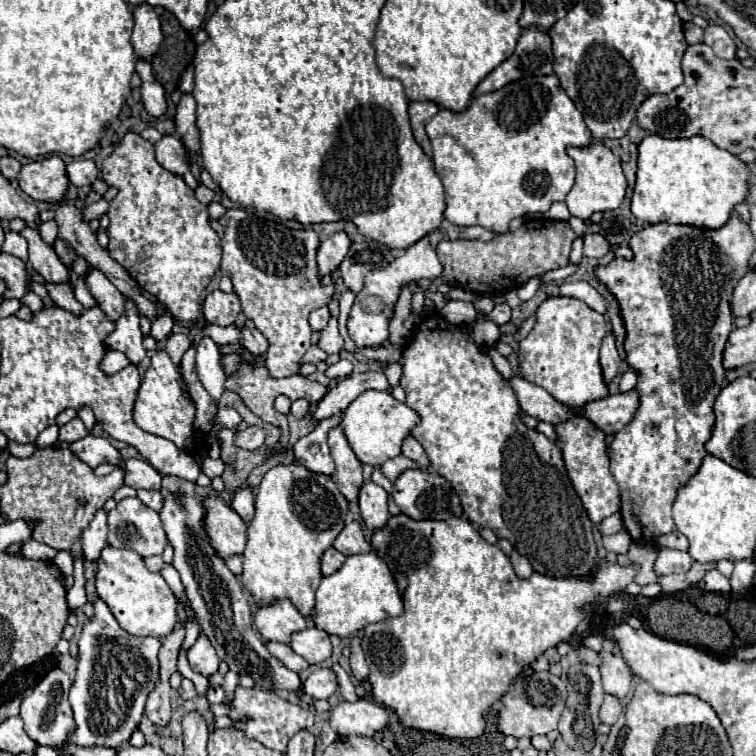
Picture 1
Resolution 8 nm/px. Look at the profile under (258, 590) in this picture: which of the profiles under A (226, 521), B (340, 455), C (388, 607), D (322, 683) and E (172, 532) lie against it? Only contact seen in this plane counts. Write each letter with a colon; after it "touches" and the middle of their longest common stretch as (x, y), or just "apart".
A: touches (246, 539)
B: touches (339, 489)
C: touches (314, 597)
D: apart
E: touches (242, 585)

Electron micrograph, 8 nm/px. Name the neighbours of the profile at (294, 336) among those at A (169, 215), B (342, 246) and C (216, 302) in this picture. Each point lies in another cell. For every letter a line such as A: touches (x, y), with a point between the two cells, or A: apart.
A: touches (221, 254)
B: touches (316, 261)
C: touches (239, 300)

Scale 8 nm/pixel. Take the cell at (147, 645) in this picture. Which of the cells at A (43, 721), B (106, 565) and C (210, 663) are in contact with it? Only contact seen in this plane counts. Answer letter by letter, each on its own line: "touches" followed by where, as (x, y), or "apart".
A: touches (72, 712)
B: touches (121, 626)
C: apart

